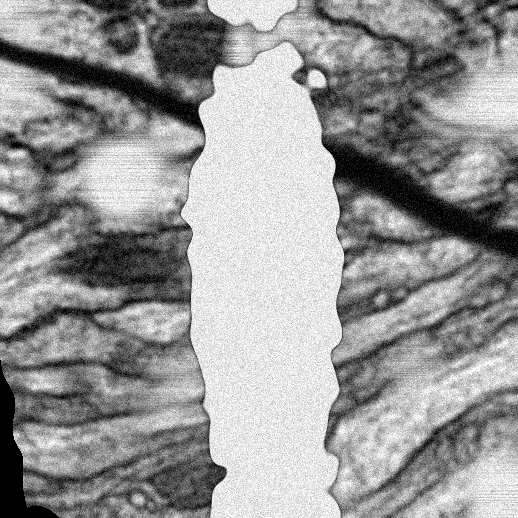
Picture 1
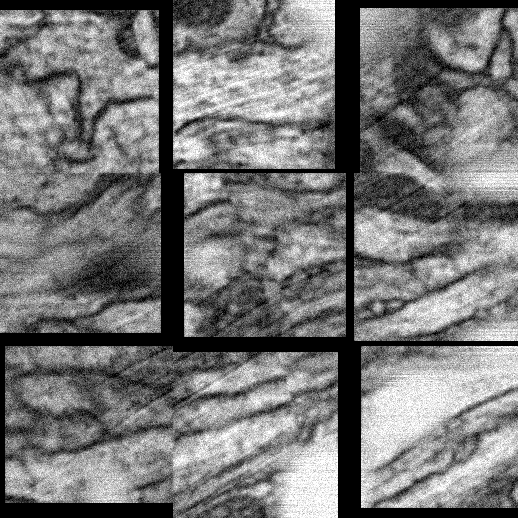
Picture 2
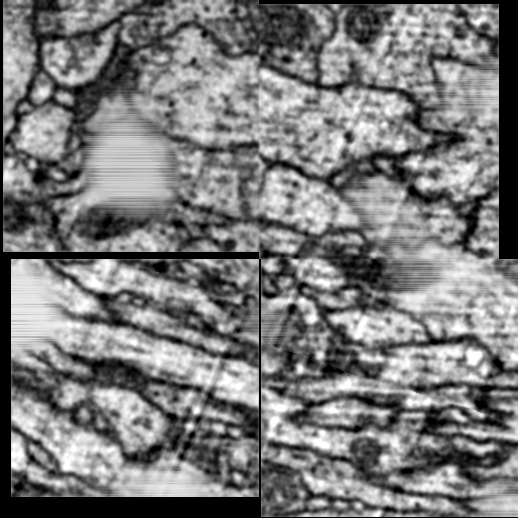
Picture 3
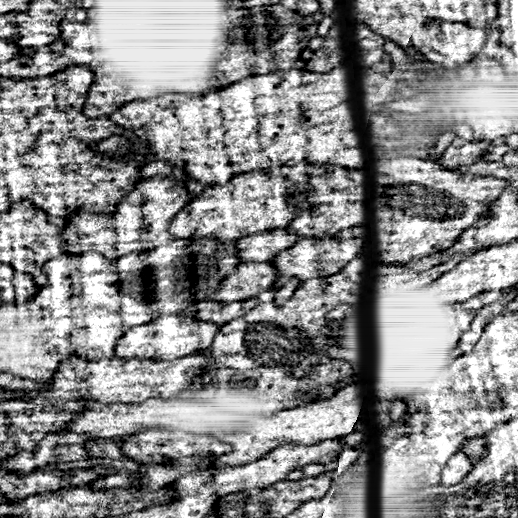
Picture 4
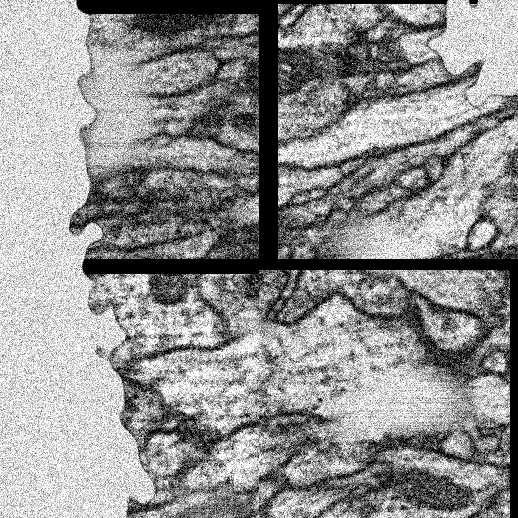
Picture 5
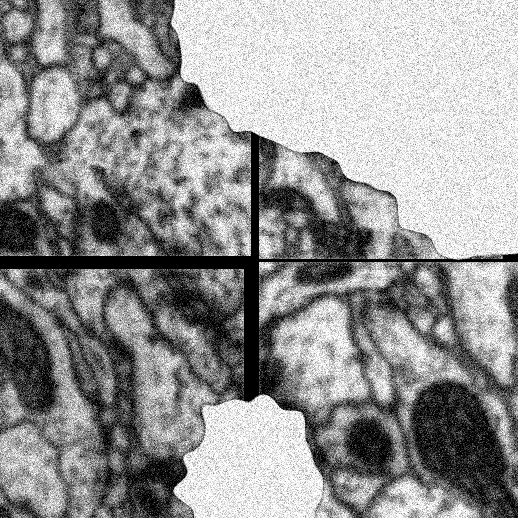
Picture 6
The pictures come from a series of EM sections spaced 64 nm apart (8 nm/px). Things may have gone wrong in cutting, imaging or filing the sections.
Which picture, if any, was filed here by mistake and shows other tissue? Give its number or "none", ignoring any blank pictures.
6

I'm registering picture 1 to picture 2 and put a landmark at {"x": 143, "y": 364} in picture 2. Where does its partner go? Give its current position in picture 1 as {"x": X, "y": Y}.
{"x": 141, "y": 360}

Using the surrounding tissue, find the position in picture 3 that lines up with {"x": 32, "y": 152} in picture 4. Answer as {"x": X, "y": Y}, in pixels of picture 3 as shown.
{"x": 489, "y": 143}

